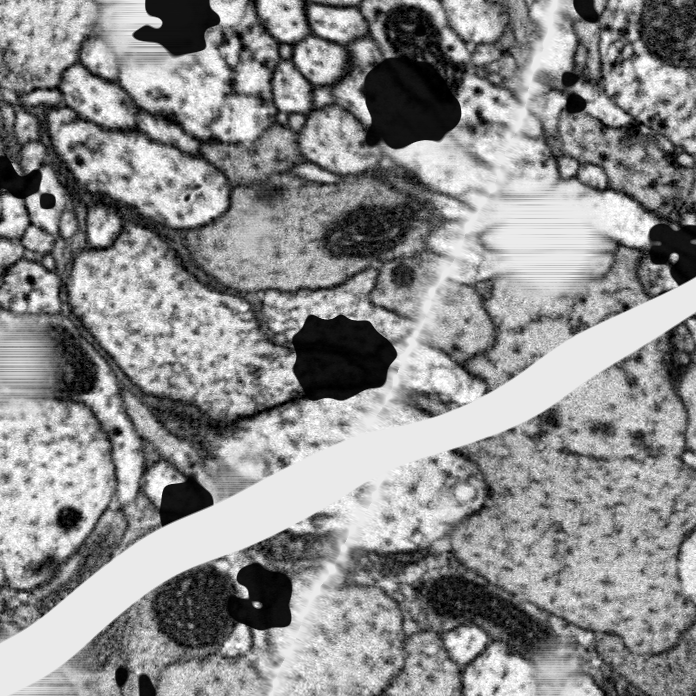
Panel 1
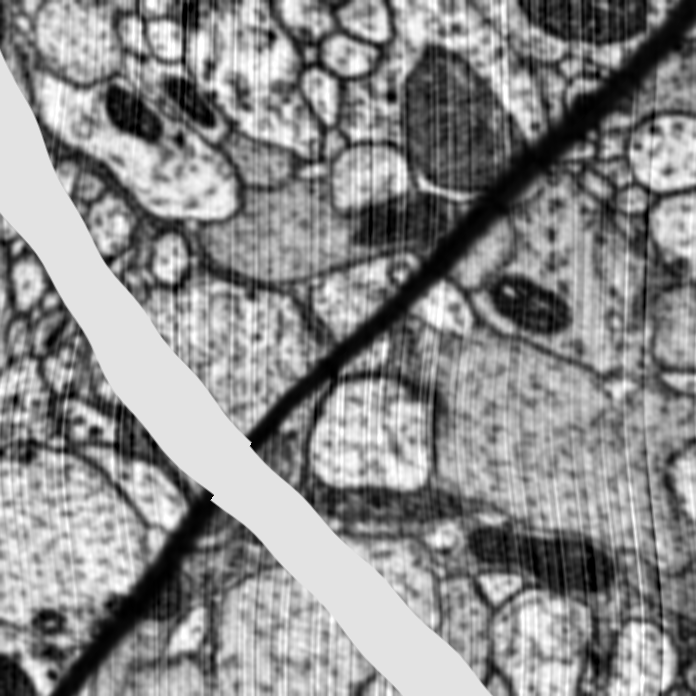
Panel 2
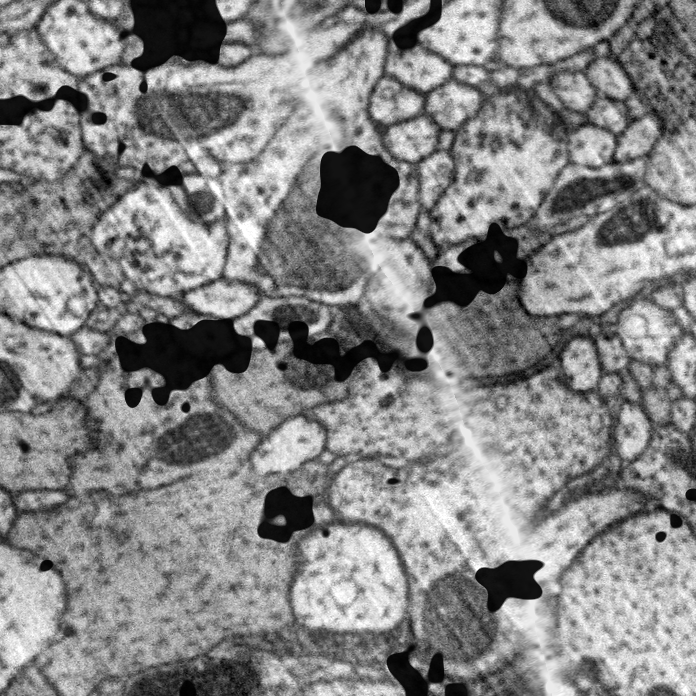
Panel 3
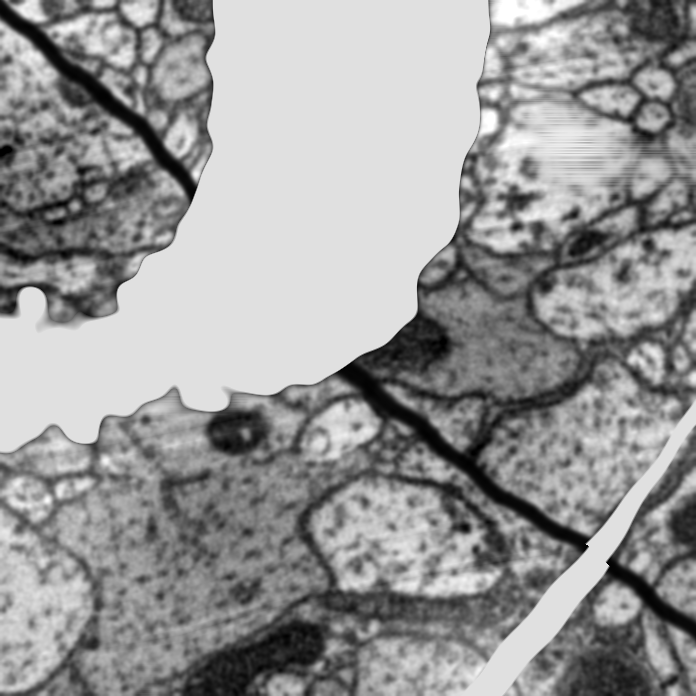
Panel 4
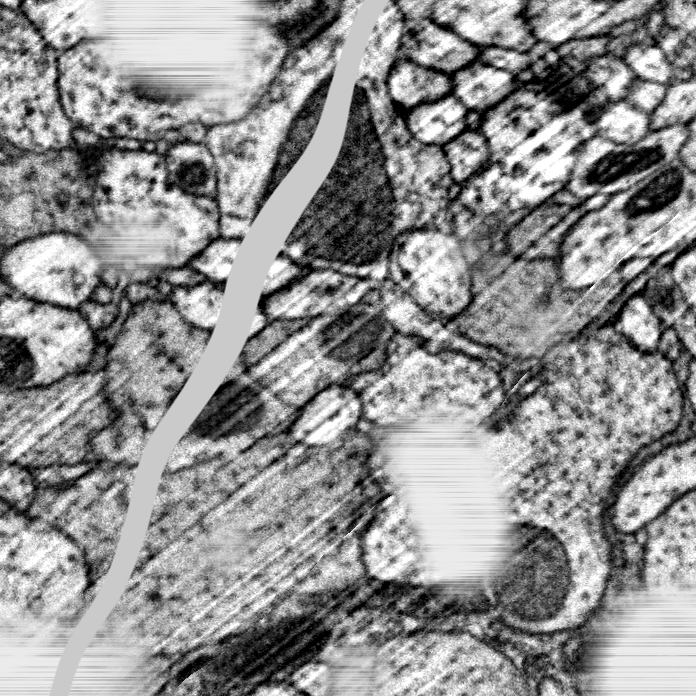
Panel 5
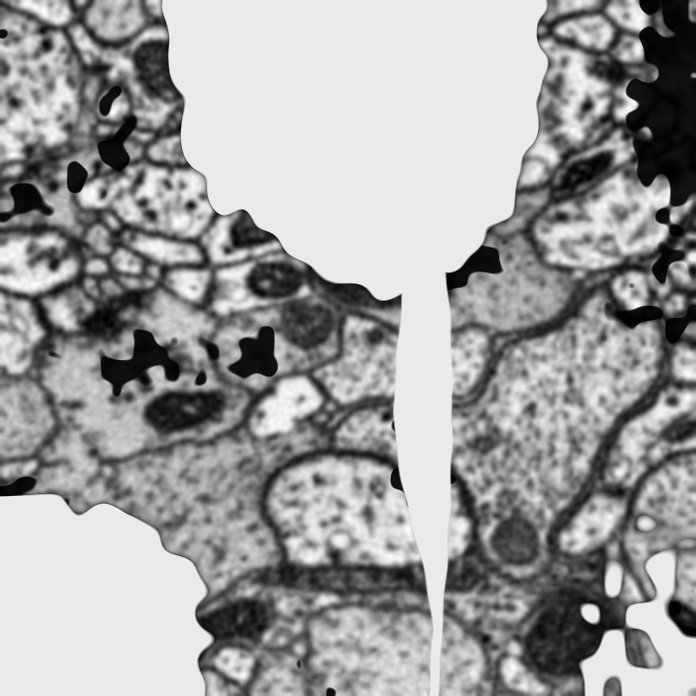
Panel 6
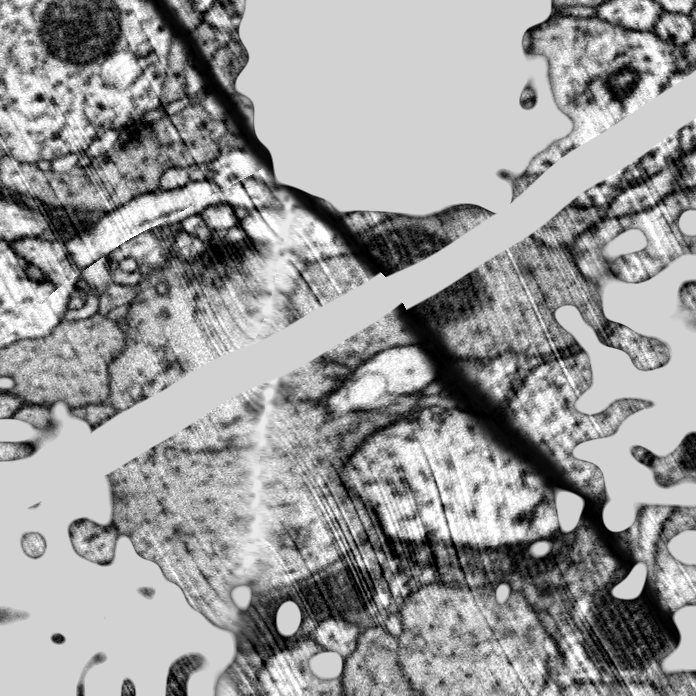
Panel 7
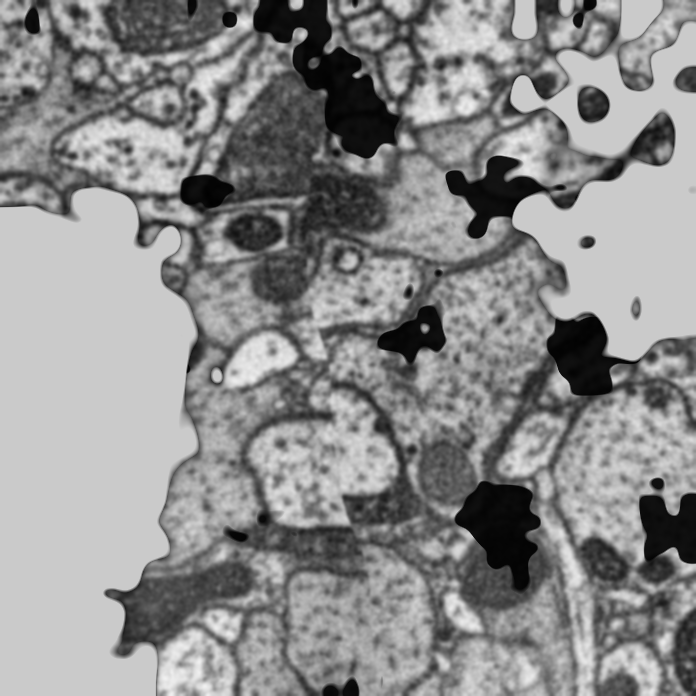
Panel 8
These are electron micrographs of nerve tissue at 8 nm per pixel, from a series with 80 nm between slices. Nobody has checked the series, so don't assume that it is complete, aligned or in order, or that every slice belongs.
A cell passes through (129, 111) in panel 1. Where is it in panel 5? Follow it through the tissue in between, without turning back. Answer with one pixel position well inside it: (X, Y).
(685, 99)

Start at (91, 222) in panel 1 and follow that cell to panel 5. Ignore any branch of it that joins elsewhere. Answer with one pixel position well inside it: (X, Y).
(641, 328)

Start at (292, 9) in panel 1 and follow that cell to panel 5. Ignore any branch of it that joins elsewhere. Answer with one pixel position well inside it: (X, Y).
(482, 87)

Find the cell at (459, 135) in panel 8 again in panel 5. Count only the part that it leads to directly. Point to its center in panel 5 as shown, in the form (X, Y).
(541, 234)

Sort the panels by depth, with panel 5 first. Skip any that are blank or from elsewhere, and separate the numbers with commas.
5, 3, 2, 8, 6, 4, 7, 1

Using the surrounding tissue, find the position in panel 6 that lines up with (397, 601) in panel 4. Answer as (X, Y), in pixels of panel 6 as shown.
(345, 567)

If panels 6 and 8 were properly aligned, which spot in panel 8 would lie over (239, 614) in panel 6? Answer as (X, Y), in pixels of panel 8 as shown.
(224, 568)

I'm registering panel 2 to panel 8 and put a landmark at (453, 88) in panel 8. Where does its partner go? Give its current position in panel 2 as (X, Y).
(270, 109)

